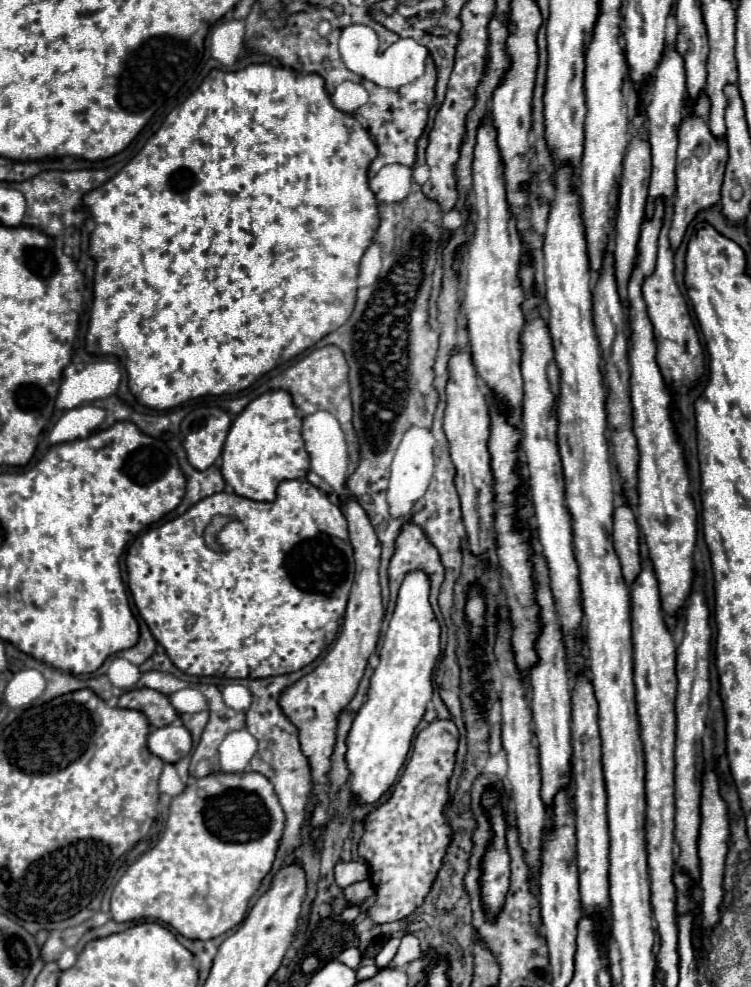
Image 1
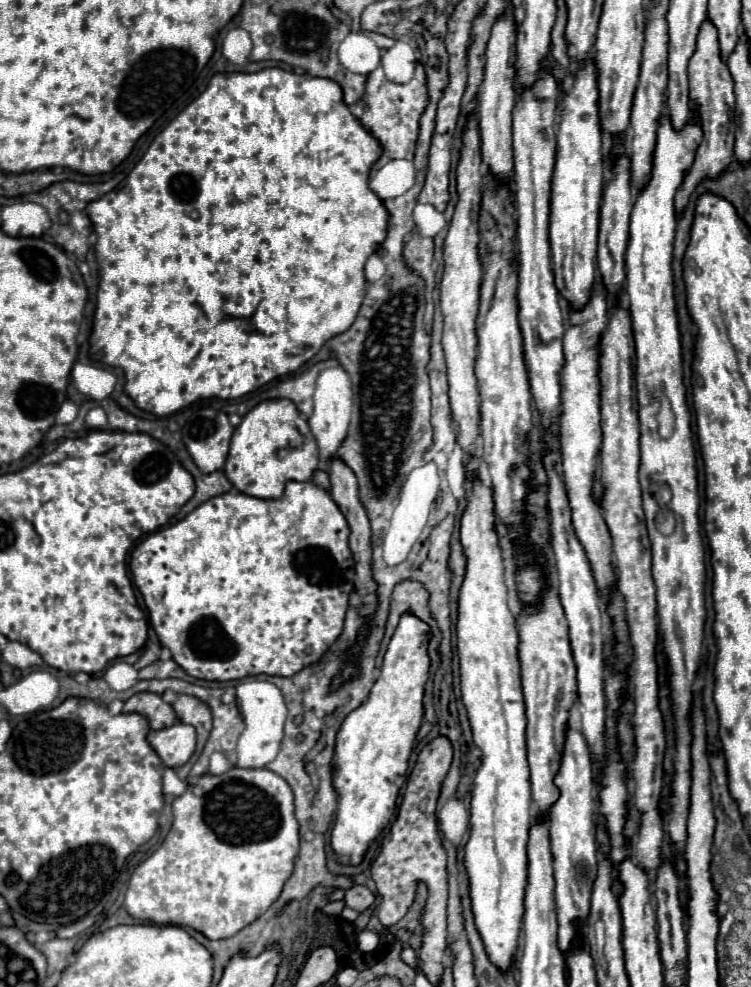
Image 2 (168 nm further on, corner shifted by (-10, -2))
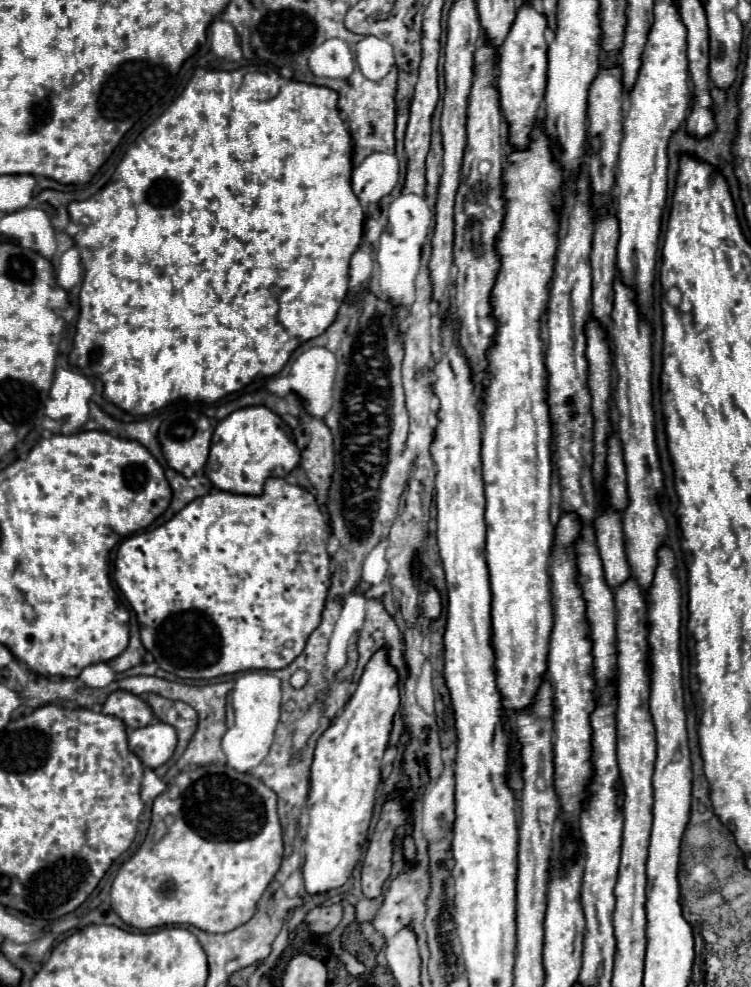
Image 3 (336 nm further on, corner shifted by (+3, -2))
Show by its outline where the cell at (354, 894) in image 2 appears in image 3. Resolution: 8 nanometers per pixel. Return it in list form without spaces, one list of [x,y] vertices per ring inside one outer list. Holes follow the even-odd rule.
[[[341,903],[337,905],[327,905],[327,907],[315,907],[307,913],[305,921],[309,925],[311,935],[323,935],[323,933],[331,933],[337,923],[343,917],[343,907]]]

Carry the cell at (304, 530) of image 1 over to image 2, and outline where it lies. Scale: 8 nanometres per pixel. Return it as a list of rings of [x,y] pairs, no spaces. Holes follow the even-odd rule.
[[[288,481],[286,491],[280,499],[256,499],[244,493],[224,493],[212,497],[210,501],[196,507],[188,517],[184,517],[176,525],[158,529],[150,533],[146,539],[142,539],[130,555],[130,571],[138,591],[144,597],[144,603],[150,613],[150,623],[160,643],[170,649],[172,659],[188,675],[206,681],[234,681],[252,675],[292,677],[294,673],[302,671],[306,665],[318,661],[318,657],[322,657],[322,653],[326,653],[326,649],[330,649],[330,645],[338,639],[338,633],[342,633],[348,601],[350,595],[354,593],[354,557],[348,547],[348,537],[350,537],[350,527],[346,525],[346,517],[342,517],[342,511],[338,509],[338,505],[334,505],[334,499],[330,497],[328,491],[324,491],[312,481],[306,483]]]

